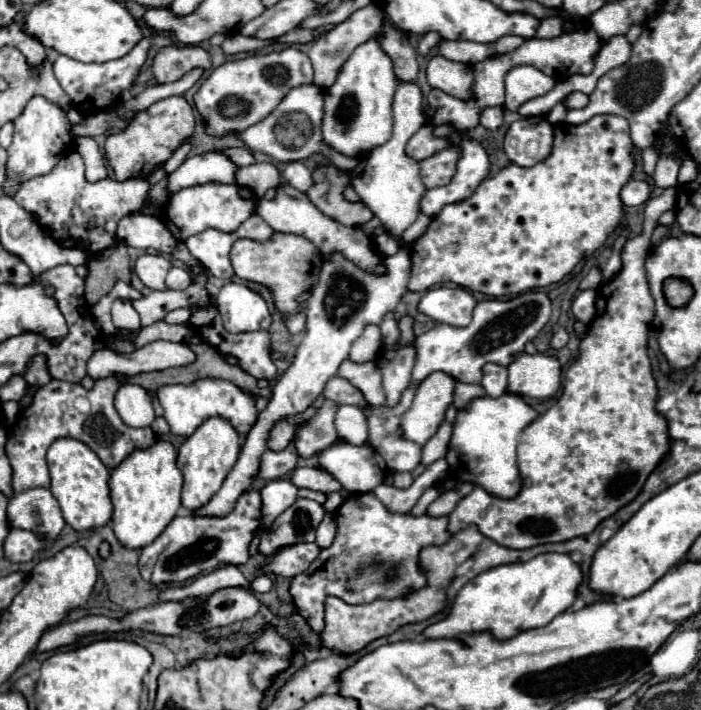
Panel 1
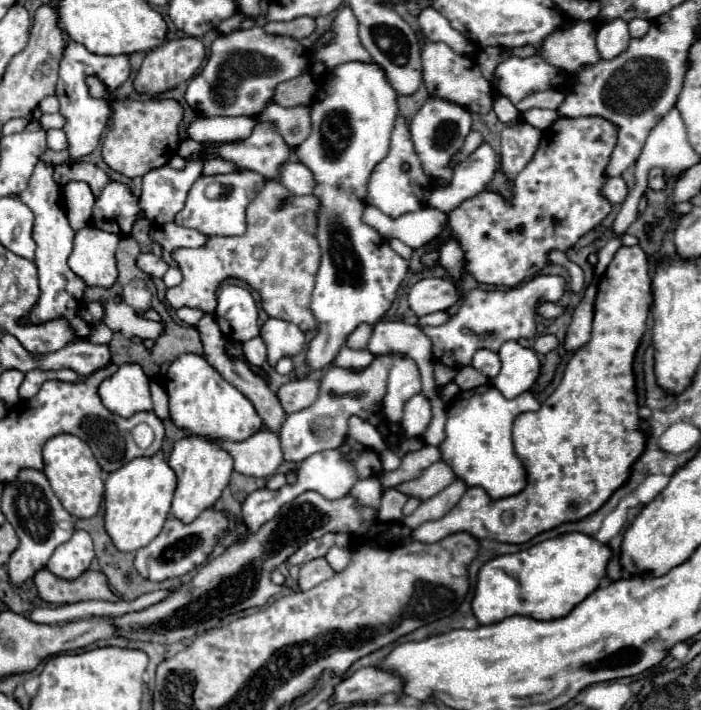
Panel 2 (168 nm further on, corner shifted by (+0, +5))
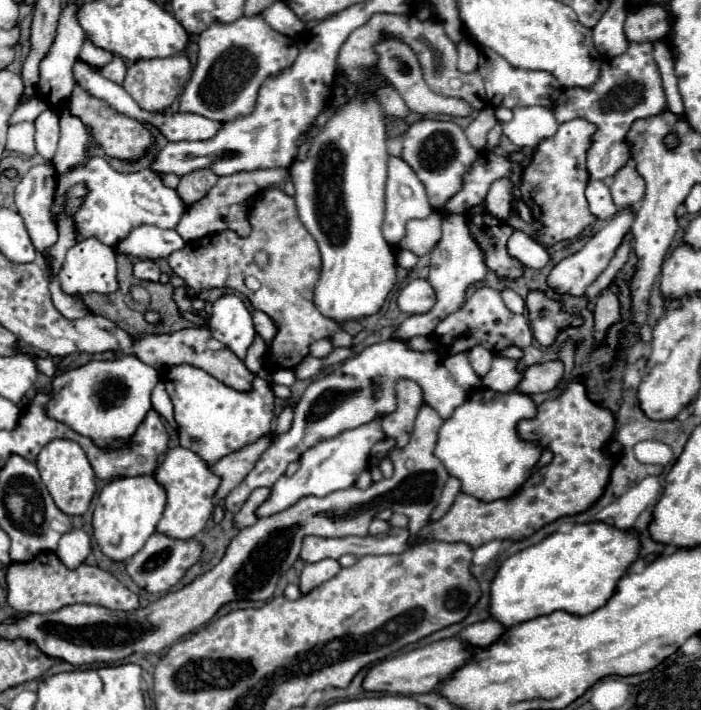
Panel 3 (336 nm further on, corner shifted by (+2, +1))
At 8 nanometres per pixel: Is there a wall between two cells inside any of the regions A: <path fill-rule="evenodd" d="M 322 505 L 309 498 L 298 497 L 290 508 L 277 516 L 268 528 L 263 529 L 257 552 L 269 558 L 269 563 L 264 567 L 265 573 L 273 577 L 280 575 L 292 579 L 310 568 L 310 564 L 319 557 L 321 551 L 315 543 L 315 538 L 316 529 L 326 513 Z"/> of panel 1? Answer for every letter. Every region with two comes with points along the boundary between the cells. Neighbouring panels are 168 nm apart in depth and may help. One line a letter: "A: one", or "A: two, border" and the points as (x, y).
A: two, border (314, 543), (293, 543), (281, 547), (268, 557)

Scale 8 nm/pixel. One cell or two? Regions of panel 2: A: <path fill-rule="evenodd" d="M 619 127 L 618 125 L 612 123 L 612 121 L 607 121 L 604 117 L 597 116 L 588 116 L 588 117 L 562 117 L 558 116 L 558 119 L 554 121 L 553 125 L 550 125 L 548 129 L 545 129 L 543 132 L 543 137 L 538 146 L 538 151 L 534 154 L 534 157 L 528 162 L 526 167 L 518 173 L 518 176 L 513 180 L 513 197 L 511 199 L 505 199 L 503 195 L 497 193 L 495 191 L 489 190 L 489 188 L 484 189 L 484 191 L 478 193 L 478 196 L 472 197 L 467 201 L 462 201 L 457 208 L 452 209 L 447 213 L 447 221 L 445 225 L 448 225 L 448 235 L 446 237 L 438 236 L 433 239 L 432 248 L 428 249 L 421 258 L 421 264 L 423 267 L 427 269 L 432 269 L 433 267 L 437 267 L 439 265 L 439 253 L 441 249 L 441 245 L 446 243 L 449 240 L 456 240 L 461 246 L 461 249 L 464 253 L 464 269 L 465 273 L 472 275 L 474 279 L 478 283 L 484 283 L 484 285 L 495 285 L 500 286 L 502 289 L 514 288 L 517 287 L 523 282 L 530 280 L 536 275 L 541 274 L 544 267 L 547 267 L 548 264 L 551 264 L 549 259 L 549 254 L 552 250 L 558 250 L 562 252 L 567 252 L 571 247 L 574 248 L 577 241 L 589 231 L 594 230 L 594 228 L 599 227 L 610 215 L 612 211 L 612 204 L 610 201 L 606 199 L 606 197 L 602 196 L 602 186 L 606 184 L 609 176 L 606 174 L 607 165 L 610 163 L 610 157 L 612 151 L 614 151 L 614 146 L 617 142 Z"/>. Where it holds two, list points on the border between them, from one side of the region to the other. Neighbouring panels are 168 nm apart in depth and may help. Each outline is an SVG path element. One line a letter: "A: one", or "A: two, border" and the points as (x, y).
A: one

